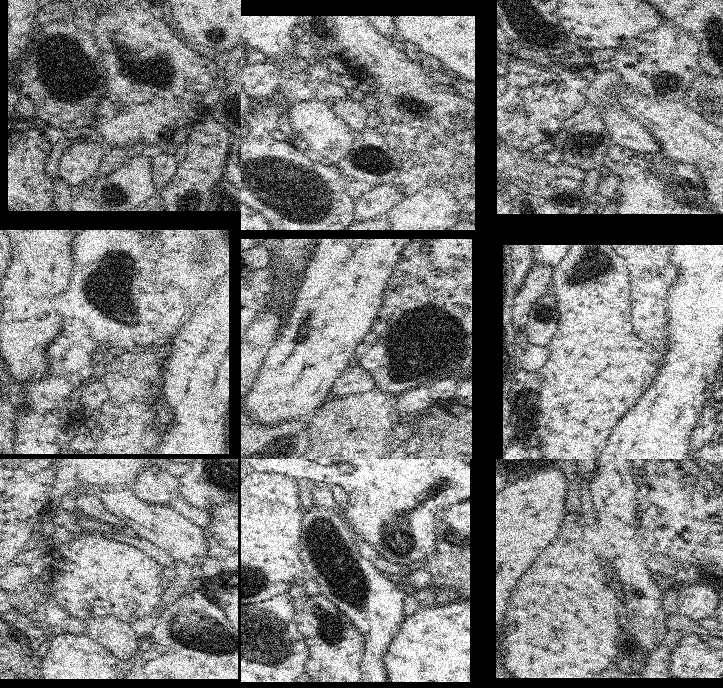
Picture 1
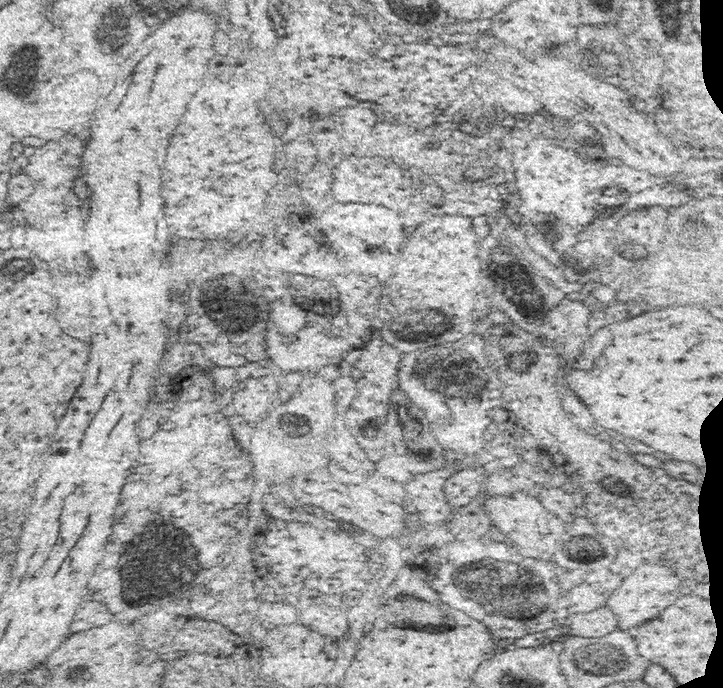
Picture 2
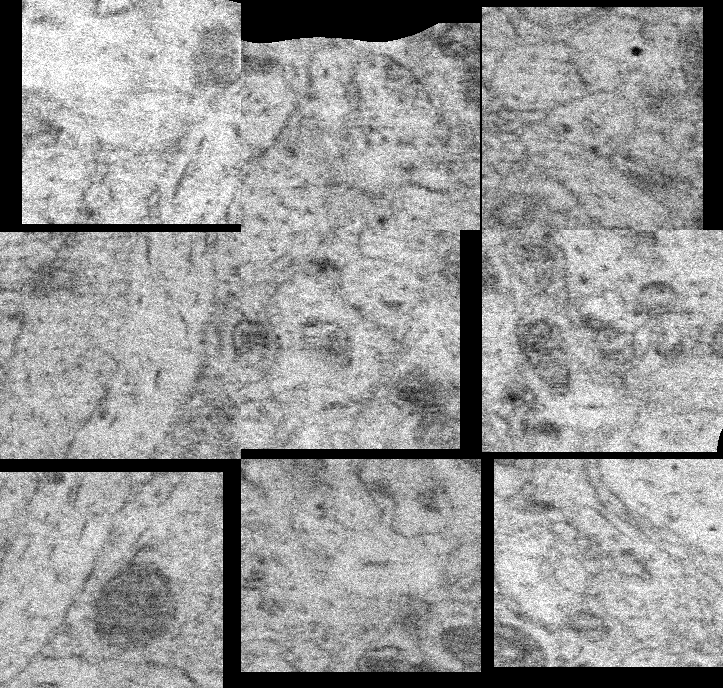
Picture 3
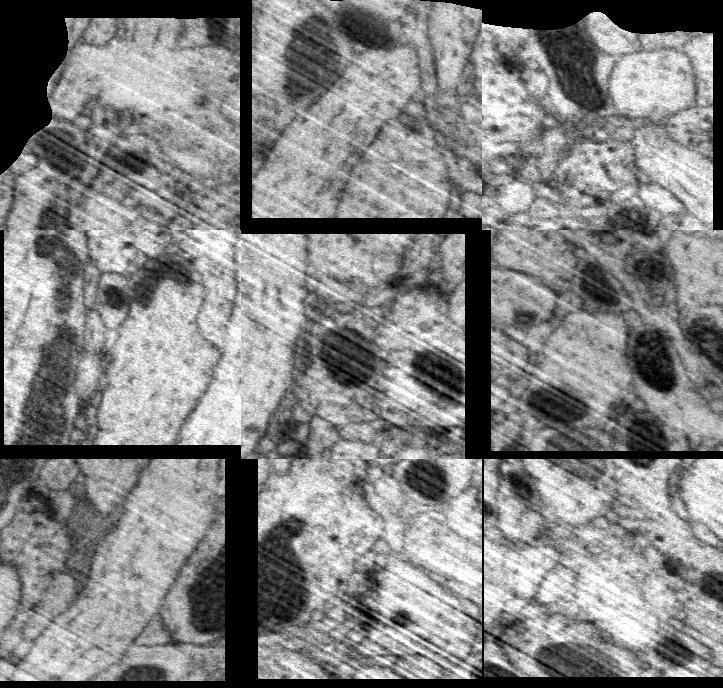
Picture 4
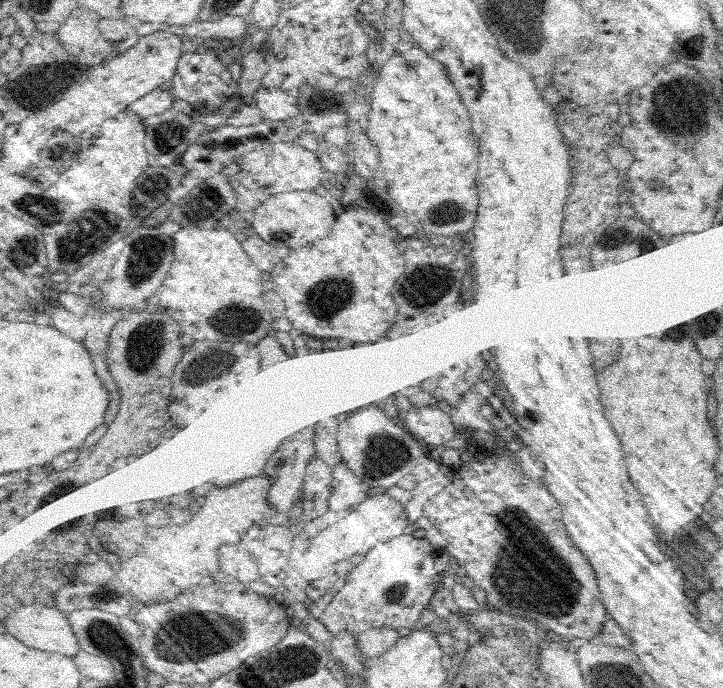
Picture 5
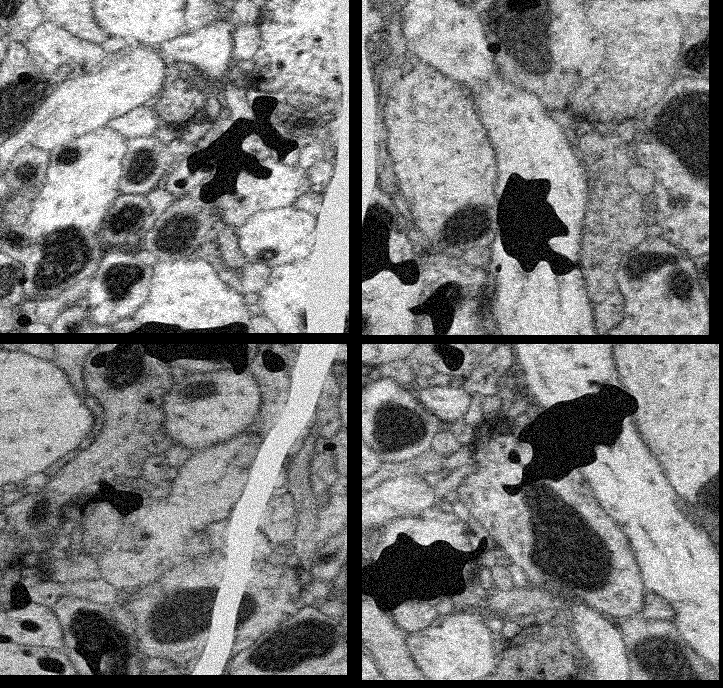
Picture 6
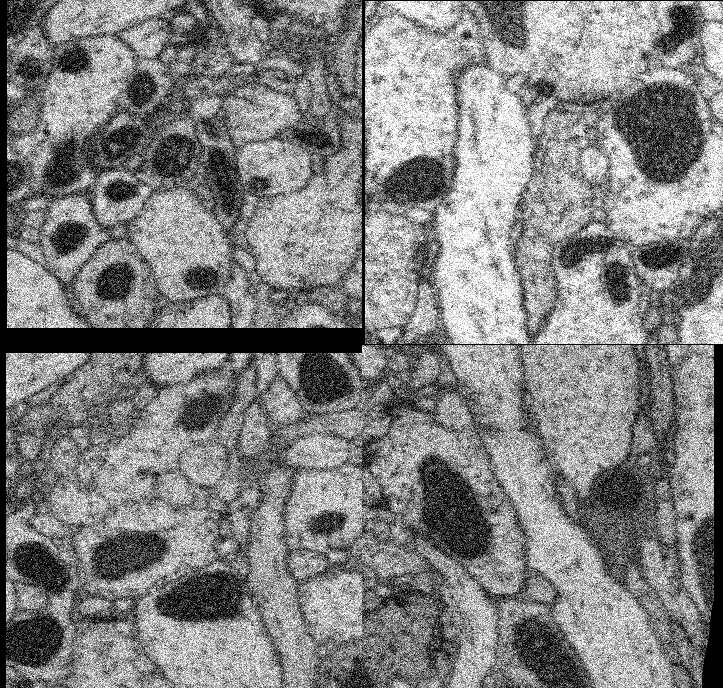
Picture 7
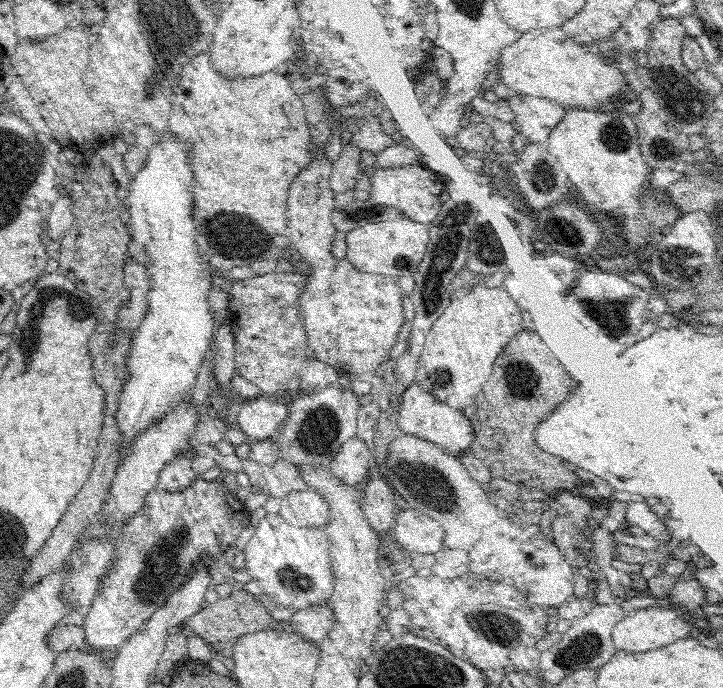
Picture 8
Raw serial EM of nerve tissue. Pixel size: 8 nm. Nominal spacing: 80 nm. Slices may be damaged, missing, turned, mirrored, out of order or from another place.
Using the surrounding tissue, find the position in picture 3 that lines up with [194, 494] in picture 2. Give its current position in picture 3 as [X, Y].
[181, 542]

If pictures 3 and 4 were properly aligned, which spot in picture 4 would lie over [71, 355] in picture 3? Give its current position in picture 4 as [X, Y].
[183, 341]

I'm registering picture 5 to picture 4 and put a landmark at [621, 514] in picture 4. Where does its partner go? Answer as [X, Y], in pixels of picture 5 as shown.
[151, 430]

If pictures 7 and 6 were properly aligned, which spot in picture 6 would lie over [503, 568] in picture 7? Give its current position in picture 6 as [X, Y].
[632, 595]

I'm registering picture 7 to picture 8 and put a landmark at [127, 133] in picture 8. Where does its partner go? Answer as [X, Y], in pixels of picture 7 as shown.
[539, 85]

